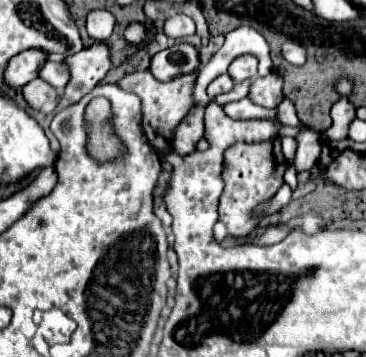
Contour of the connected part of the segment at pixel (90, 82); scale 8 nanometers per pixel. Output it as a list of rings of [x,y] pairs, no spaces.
[[[97,41],[91,47],[85,47],[83,51],[67,57],[67,65],[71,69],[71,81],[67,83],[65,95],[61,97],[57,109],[51,115],[47,115],[47,119],[43,123],[43,131],[45,131],[47,139],[51,141],[51,149],[55,153],[59,153],[59,141],[55,139],[55,135],[49,129],[51,119],[55,117],[57,111],[77,103],[83,95],[87,95],[107,75],[107,71],[111,69],[109,55],[111,55],[109,47],[105,43],[101,43],[101,41]]]

